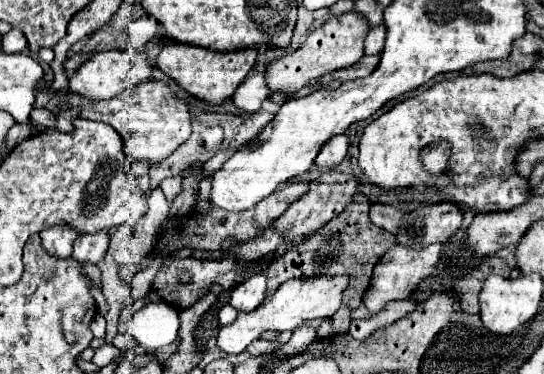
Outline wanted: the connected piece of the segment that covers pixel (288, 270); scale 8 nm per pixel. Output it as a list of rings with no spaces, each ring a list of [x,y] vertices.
[[[356,194],[352,198],[350,206],[346,206],[346,210],[342,210],[342,214],[338,214],[338,218],[330,220],[322,230],[318,230],[306,242],[300,242],[300,244],[288,248],[282,256],[278,256],[266,268],[266,276],[268,276],[268,294],[266,296],[274,294],[274,290],[278,286],[282,286],[282,282],[292,280],[292,278],[316,278],[316,276],[342,276],[344,274],[344,276],[348,276],[350,282],[348,282],[348,288],[344,290],[342,302],[350,310],[356,310],[368,288],[376,262],[394,244],[396,244],[394,234],[390,234],[370,222],[368,202],[362,202],[362,194]]]

